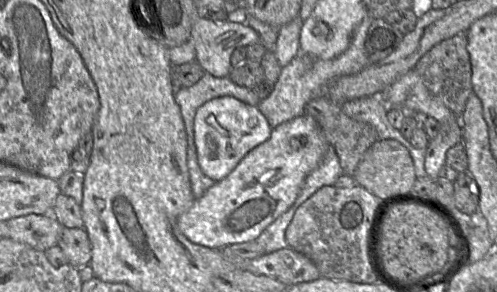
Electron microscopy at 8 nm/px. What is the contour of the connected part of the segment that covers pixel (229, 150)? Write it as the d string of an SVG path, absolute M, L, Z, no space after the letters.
M233 96L205 102L194 116L194 142L201 170L215 182L224 179L250 150L269 138L271 131L272 127L256 106Z

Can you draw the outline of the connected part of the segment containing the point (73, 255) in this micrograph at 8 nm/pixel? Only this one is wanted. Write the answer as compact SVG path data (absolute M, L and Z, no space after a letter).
M64 227L58 245L63 251L68 264L80 268L91 260L91 244L84 228Z

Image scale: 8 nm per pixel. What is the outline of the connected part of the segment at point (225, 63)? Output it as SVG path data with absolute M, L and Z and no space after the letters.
M199 17L190 41L195 48L195 61L203 70L215 77L226 77L232 68L230 57L234 49L259 42L260 38L248 24Z

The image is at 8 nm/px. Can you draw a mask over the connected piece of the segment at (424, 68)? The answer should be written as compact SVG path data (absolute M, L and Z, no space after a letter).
M466 33L456 34L433 46L418 60L414 67L430 93L439 98L455 116L463 114L468 97L473 92L472 67L467 44Z

